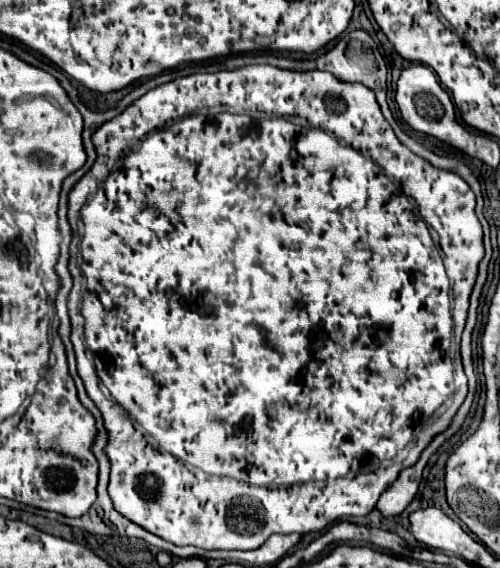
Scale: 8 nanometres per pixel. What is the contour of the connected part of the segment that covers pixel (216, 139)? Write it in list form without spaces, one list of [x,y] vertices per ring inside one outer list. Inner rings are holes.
[[[246,65],[246,67],[238,67],[238,69],[232,69],[232,71],[216,71],[216,73],[196,73],[196,75],[188,75],[188,77],[178,77],[178,79],[174,79],[174,81],[170,81],[170,83],[164,83],[164,85],[158,85],[158,87],[154,87],[154,89],[150,89],[150,91],[148,91],[148,93],[146,93],[146,95],[142,95],[142,97],[140,97],[140,99],[136,99],[136,101],[134,101],[134,103],[132,103],[132,105],[128,105],[128,107],[126,107],[126,109],[124,109],[124,111],[122,111],[122,113],[120,113],[120,115],[118,115],[118,117],[114,117],[114,119],[110,119],[110,121],[106,121],[106,123],[104,123],[104,125],[102,125],[102,127],[98,127],[98,133],[94,133],[94,147],[96,147],[96,153],[98,153],[98,157],[96,157],[96,163],[94,163],[94,165],[92,165],[92,169],[90,169],[90,171],[88,171],[88,173],[86,173],[86,175],[84,175],[84,177],[82,177],[82,179],[80,179],[80,181],[78,181],[78,183],[76,183],[76,185],[74,185],[74,187],[72,187],[72,191],[70,191],[70,193],[68,193],[68,221],[70,221],[70,227],[71,227],[71,228],[72,228],[72,229],[74,229],[74,236],[73,236],[73,239],[72,239],[72,242],[71,242],[71,243],[70,243],[70,261],[69,261],[69,263],[68,263],[68,265],[70,265],[70,267],[68,267],[68,271],[70,271],[70,275],[72,275],[72,281],[74,281],[74,285],[72,285],[72,291],[70,291],[70,295],[68,295],[68,313],[70,313],[70,323],[72,323],[72,333],[70,333],[70,341],[72,341],[72,345],[74,345],[74,353],[76,353],[76,367],[78,367],[78,375],[80,375],[80,379],[82,379],[82,381],[84,381],[84,389],[86,389],[86,393],[88,393],[88,397],[90,397],[90,399],[92,399],[92,401],[94,401],[94,403],[96,403],[96,407],[98,407],[98,409],[100,409],[100,413],[102,413],[102,419],[104,419],[104,427],[106,427],[106,431],[108,431],[108,443],[106,443],[106,447],[104,447],[104,453],[106,453],[106,457],[108,457],[108,461],[110,461],[110,483],[108,483],[108,493],[110,493],[110,499],[112,499],[112,501],[114,501],[114,509],[118,509],[118,513],[122,513],[122,515],[124,515],[124,517],[126,517],[126,519],[130,519],[130,521],[134,521],[134,523],[136,523],[136,525],[140,525],[140,527],[142,527],[142,529],[146,529],[146,531],[150,531],[150,533],[154,533],[154,535],[158,535],[158,537],[162,537],[162,539],[166,539],[166,541],[170,541],[170,543],[174,543],[174,545],[194,545],[194,547],[202,547],[202,549],[238,549],[238,551],[250,551],[250,549],[258,549],[258,547],[262,547],[262,545],[264,545],[264,543],[266,543],[266,539],[268,539],[268,537],[270,537],[270,535],[274,535],[274,533],[284,533],[284,535],[286,535],[286,533],[300,533],[300,535],[304,535],[304,533],[310,533],[310,531],[322,531],[322,529],[324,529],[324,527],[326,527],[326,525],[330,525],[330,523],[332,523],[332,521],[336,521],[336,519],[340,519],[340,517],[364,517],[364,515],[368,515],[368,513],[370,513],[370,511],[372,511],[372,509],[374,509],[374,507],[376,507],[376,503],[378,503],[378,499],[380,499],[380,495],[382,495],[382,493],[384,493],[384,491],[386,491],[386,489],[388,489],[388,487],[390,487],[390,485],[392,485],[392,483],[394,483],[394,481],[396,481],[396,479],[398,479],[398,473],[400,473],[400,471],[402,471],[402,469],[406,469],[406,467],[410,467],[410,465],[414,465],[414,463],[416,463],[416,461],[418,461],[418,457],[420,457],[420,453],[422,453],[422,449],[426,449],[426,445],[428,445],[428,443],[430,443],[430,441],[432,441],[432,439],[434,439],[434,437],[436,437],[436,435],[438,435],[438,433],[442,433],[442,431],[446,431],[446,429],[448,429],[448,427],[450,427],[450,423],[452,423],[452,419],[454,419],[454,413],[457,413],[457,411],[458,411],[458,409],[459,409],[459,407],[460,407],[460,406],[461,406],[461,404],[462,404],[462,403],[463,403],[463,401],[464,401],[464,400],[465,400],[465,397],[466,397],[466,394],[467,394],[467,392],[468,392],[468,386],[467,386],[467,385],[468,385],[468,384],[467,384],[467,383],[468,383],[468,380],[467,380],[467,377],[466,377],[466,375],[465,375],[465,373],[464,373],[464,369],[463,369],[463,365],[462,365],[462,361],[461,361],[461,356],[460,356],[460,351],[459,351],[459,349],[460,349],[460,342],[461,342],[461,335],[462,335],[462,332],[463,332],[463,329],[464,329],[464,327],[465,327],[465,324],[466,324],[466,320],[467,320],[467,315],[468,315],[468,309],[469,309],[469,305],[470,305],[470,302],[469,302],[469,298],[470,298],[470,295],[471,295],[471,293],[472,293],[472,289],[474,289],[474,283],[476,283],[476,277],[478,277],[478,263],[480,263],[480,261],[482,261],[482,257],[484,257],[484,241],[482,241],[482,225],[480,225],[480,221],[478,221],[478,217],[476,217],[476,213],[474,213],[474,207],[476,207],[476,197],[474,197],[474,193],[472,193],[472,189],[470,189],[470,187],[468,187],[468,183],[466,183],[466,181],[464,181],[464,179],[462,179],[462,177],[460,177],[460,175],[456,175],[456,173],[452,173],[452,171],[446,171],[446,169],[438,169],[438,167],[434,167],[434,165],[432,165],[432,163],[430,163],[430,161],[426,161],[426,159],[424,159],[424,157],[418,157],[418,155],[416,155],[416,153],[412,153],[412,151],[410,151],[410,149],[408,149],[408,147],[404,147],[404,145],[402,145],[402,143],[400,143],[400,141],[398,141],[398,137],[396,137],[396,135],[394,135],[394,131],[392,131],[392,127],[390,127],[390,125],[388,125],[388,123],[386,123],[386,121],[384,121],[384,117],[382,117],[382,111],[380,111],[380,105],[378,105],[378,103],[376,103],[376,97],[374,97],[374,91],[370,91],[370,89],[368,89],[368,87],[366,87],[366,85],[362,85],[362,83],[344,83],[344,81],[340,81],[340,79],[338,79],[338,77],[334,77],[334,75],[332,75],[332,73],[328,73],[328,71],[318,71],[318,69],[314,69],[314,71],[288,71],[288,69],[278,69],[278,67],[272,67],[272,65]],[[216,109],[228,109],[228,111],[230,111],[230,113],[202,113],[202,111],[216,111]],[[404,189],[410,189],[410,197],[408,197],[408,195],[406,195],[406,193],[404,193]],[[78,211],[80,211],[80,217],[82,217],[82,223],[84,223],[84,235],[82,235],[82,241],[81,241],[81,236],[79,236],[79,234],[78,234],[78,231],[76,231],[76,223],[78,223]],[[426,225],[430,225],[430,227],[434,227],[434,229],[436,229],[436,233],[438,233],[438,235],[440,235],[440,247],[442,247],[442,251],[444,251],[444,255],[446,255],[446,257],[444,257],[444,265],[446,265],[446,271],[448,271],[448,275],[450,275],[450,279],[452,279],[452,283],[454,283],[454,285],[453,285],[453,297],[454,297],[454,305],[455,305],[455,307],[454,307],[454,310],[452,310],[452,309],[451,309],[451,303],[450,303],[450,297],[448,297],[448,293],[450,293],[450,292],[451,292],[451,290],[450,290],[450,286],[451,286],[451,285],[450,285],[450,281],[448,281],[448,275],[446,275],[446,271],[444,271],[444,267],[442,267],[442,257],[440,257],[440,254],[442,254],[442,253],[441,253],[441,249],[440,249],[440,247],[439,247],[439,246],[438,246],[438,245],[435,245],[435,243],[434,243],[434,241],[432,241],[432,235],[430,235],[430,231],[428,231],[428,229],[426,229]],[[79,248],[80,248],[80,255],[82,255],[82,265],[80,265],[80,263],[76,263],[76,255],[78,255],[78,253],[79,253]],[[96,373],[98,373],[98,377],[100,377],[100,381],[102,381],[102,385],[104,385],[104,387],[106,387],[106,389],[108,389],[108,391],[110,391],[110,395],[112,395],[112,397],[114,397],[114,401],[116,401],[116,403],[118,403],[118,405],[120,405],[120,407],[116,407],[116,405],[114,405],[114,401],[110,401],[110,399],[106,399],[106,397],[104,397],[104,395],[102,395],[102,391],[100,391],[100,387],[98,387],[98,379],[96,379]],[[450,395],[452,395],[452,399],[451,399],[451,400],[450,400],[450,403],[448,403],[448,407],[446,407],[446,409],[444,409],[444,407],[442,407],[442,409],[440,409],[440,411],[438,411],[438,413],[434,413],[434,411],[436,411],[436,409],[438,409],[438,407],[440,407],[440,405],[442,405],[442,401],[446,401],[446,399],[448,399],[448,397],[450,397]],[[404,447],[406,447],[406,457],[402,457],[402,459],[398,459],[398,461],[394,461],[394,459],[396,459],[396,455],[398,455],[398,453],[400,453],[400,451],[402,451],[402,449],[404,449]]]

